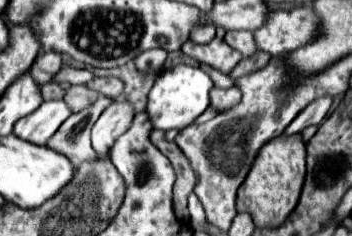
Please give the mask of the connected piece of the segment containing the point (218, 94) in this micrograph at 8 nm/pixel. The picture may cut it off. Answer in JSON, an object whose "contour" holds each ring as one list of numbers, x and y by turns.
{"contour":[[231,86,227,90,223,88,213,88,211,90,211,108,217,112,225,112,241,102,241,90,237,86]]}

